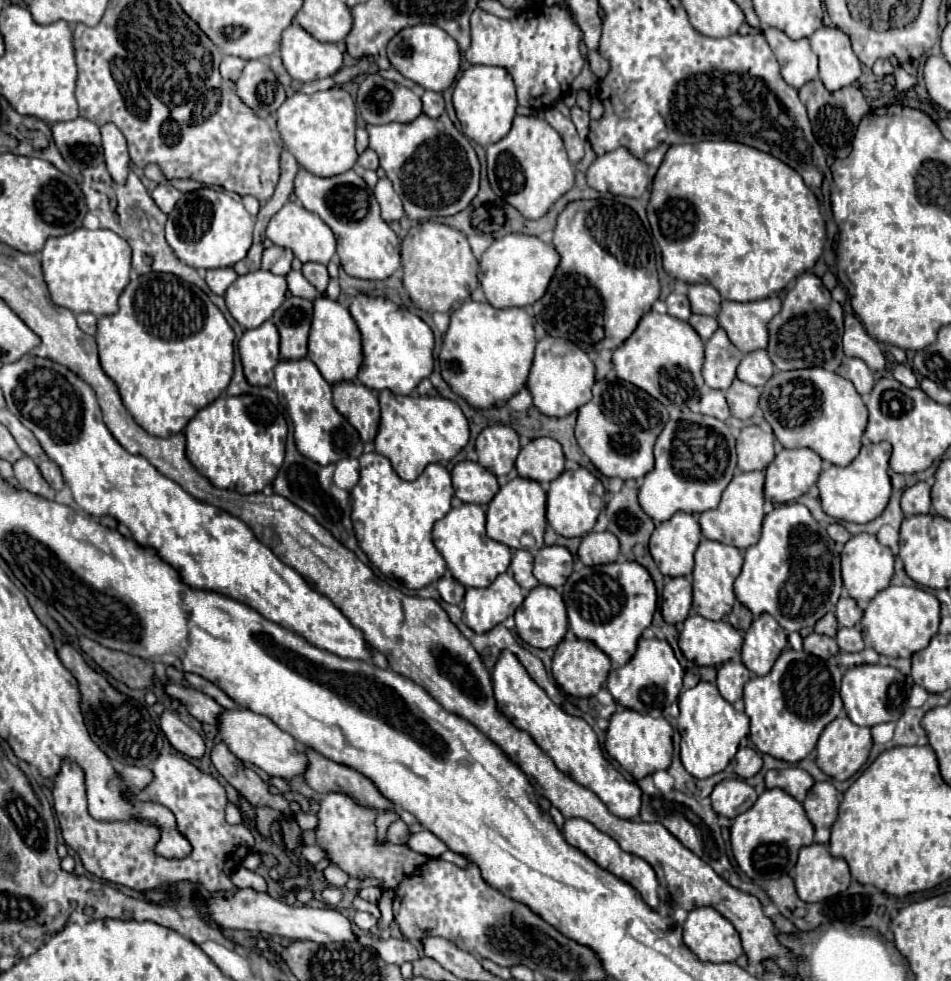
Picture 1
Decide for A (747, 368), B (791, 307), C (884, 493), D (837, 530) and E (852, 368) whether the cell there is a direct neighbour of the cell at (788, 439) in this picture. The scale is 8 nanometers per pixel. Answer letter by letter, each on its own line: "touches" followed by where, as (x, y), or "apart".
A: touches (768, 380)
B: touches (805, 368)
C: touches (857, 455)
D: apart
E: touches (851, 384)

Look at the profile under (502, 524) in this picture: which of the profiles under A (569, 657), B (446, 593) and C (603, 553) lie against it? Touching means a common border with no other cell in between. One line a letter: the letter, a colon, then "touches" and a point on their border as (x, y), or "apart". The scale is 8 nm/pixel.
A: apart
B: apart
C: apart

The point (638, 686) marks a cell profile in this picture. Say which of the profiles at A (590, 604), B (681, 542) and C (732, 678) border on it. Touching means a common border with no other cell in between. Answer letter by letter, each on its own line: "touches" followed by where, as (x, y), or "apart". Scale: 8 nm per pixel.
A: touches (630, 658)
B: apart
C: apart

